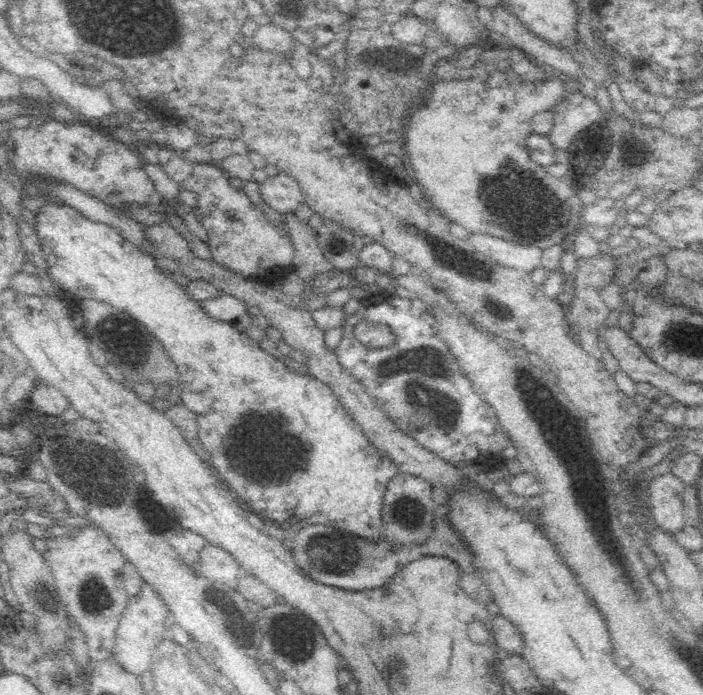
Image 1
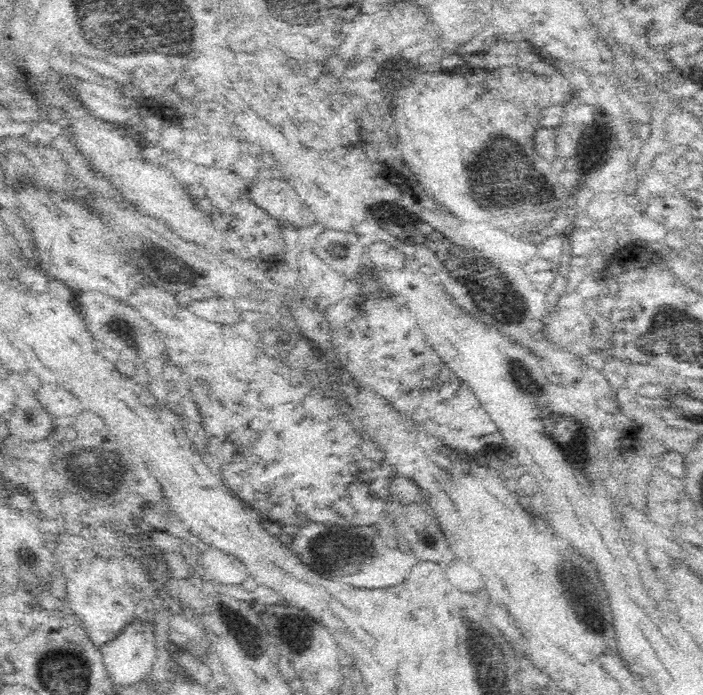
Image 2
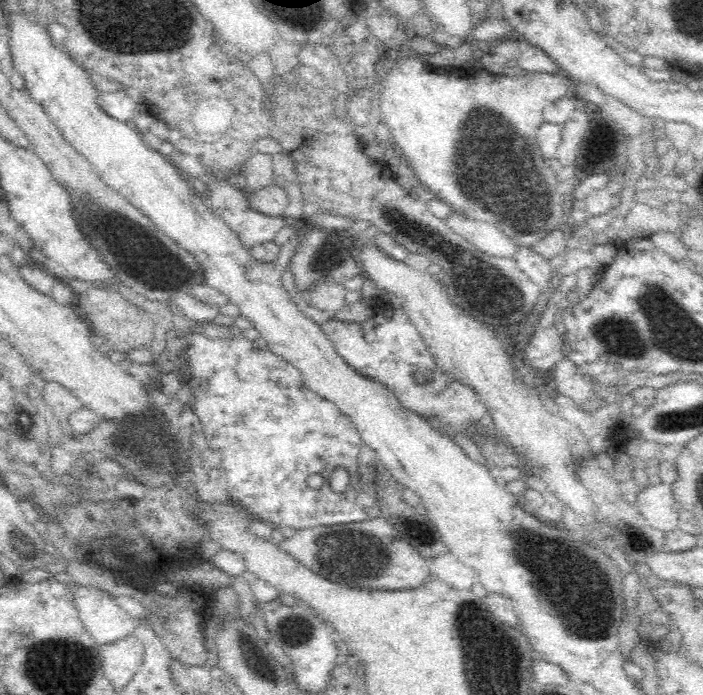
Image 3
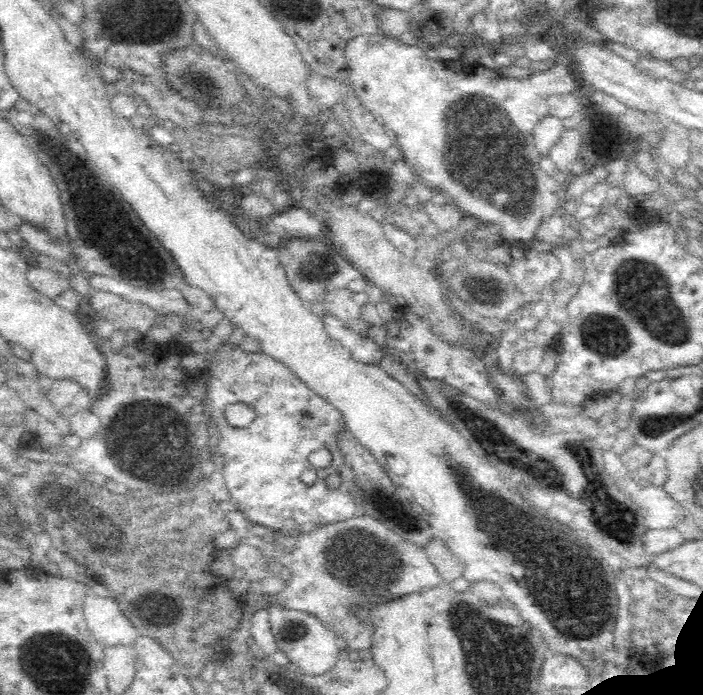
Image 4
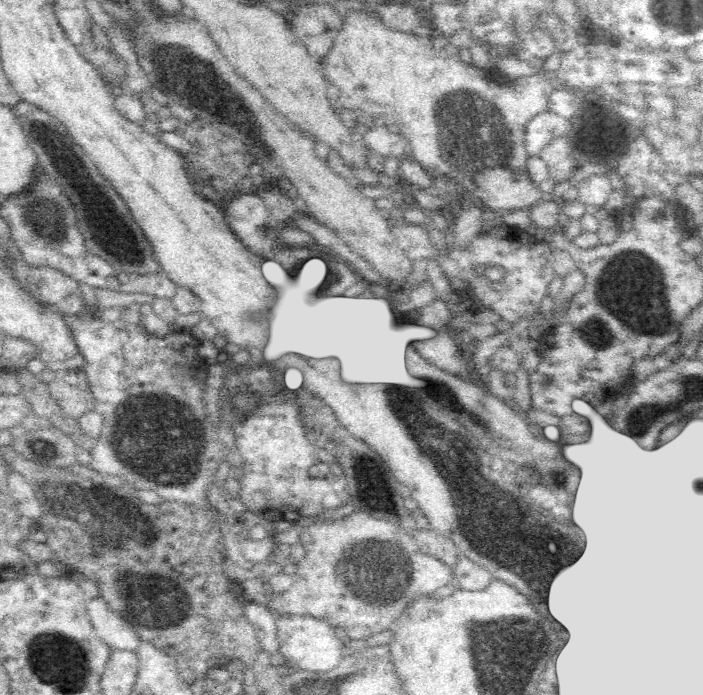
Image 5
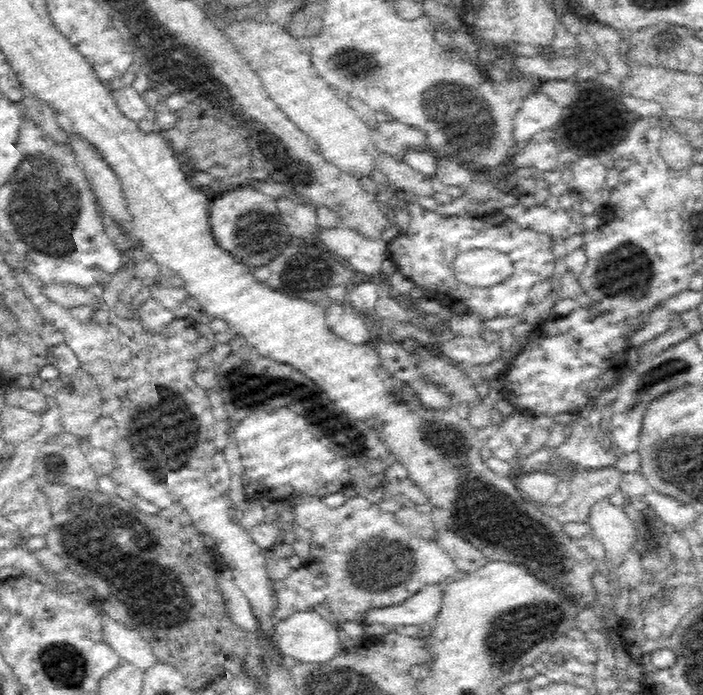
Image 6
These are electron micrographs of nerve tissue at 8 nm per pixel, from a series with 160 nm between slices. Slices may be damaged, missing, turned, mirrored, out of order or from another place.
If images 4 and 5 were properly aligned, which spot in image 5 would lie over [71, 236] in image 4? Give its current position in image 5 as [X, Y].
[71, 236]

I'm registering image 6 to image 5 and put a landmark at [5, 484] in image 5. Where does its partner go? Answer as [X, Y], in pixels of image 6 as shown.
[9, 492]

